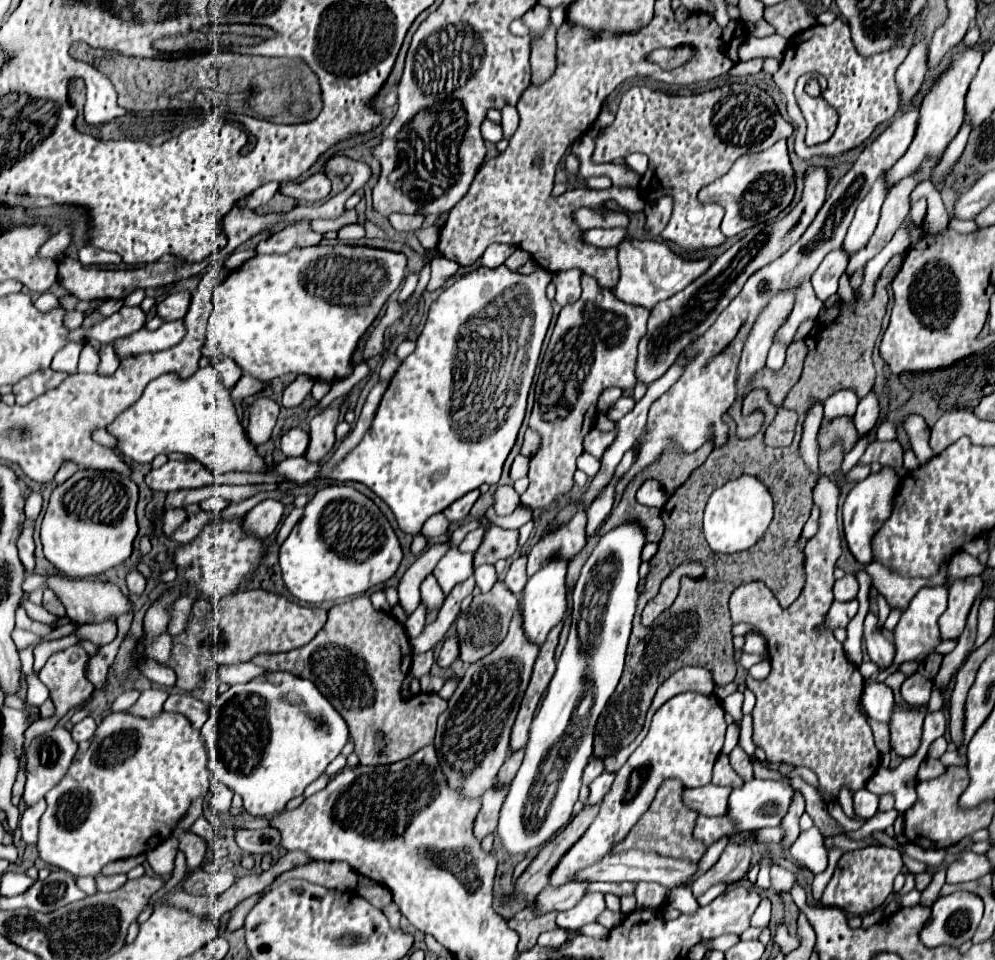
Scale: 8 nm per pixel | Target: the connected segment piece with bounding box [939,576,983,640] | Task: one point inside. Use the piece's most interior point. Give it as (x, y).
(962, 594)

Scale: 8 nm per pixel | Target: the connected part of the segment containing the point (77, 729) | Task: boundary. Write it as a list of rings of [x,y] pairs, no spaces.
[[[87,716],[85,720],[81,720],[79,724],[75,724],[75,726],[73,726],[73,730],[71,730],[71,736],[73,736],[73,740],[79,744],[79,742],[85,742],[85,740],[89,740],[89,738],[95,734],[95,728],[97,728],[95,720],[93,720],[91,716]]]

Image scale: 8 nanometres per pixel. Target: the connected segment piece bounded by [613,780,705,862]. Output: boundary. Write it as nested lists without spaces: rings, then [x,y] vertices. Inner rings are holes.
[[[665,780],[651,808],[633,826],[629,836],[621,844],[617,844],[617,848],[613,848],[613,852],[645,850],[645,852],[659,852],[661,856],[669,856],[669,858],[687,858],[691,862],[697,862],[705,852],[705,848],[701,848],[701,844],[697,844],[693,836],[689,836],[689,832],[693,832],[693,820],[697,818],[697,812],[681,804],[681,792],[683,792],[683,784],[679,780]]]

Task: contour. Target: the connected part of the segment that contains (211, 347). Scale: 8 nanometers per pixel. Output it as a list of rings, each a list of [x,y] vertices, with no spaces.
[[[317,244],[293,248],[289,254],[253,256],[233,270],[213,290],[213,312],[207,320],[207,342],[203,356],[231,356],[239,368],[261,382],[269,382],[283,374],[307,374],[313,380],[333,382],[353,372],[353,352],[361,336],[377,318],[387,298],[399,288],[407,274],[407,256],[403,252],[349,246],[349,244]]]

